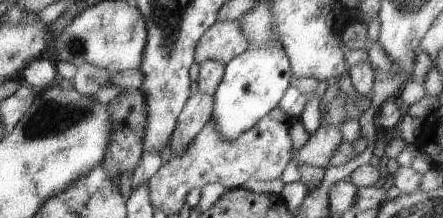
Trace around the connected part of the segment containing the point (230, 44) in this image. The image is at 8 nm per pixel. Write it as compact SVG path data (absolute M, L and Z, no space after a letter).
M215 22L197 42L194 63L198 66L204 61L215 60L227 65L230 59L241 55L248 49L249 42L242 34L240 22Z

